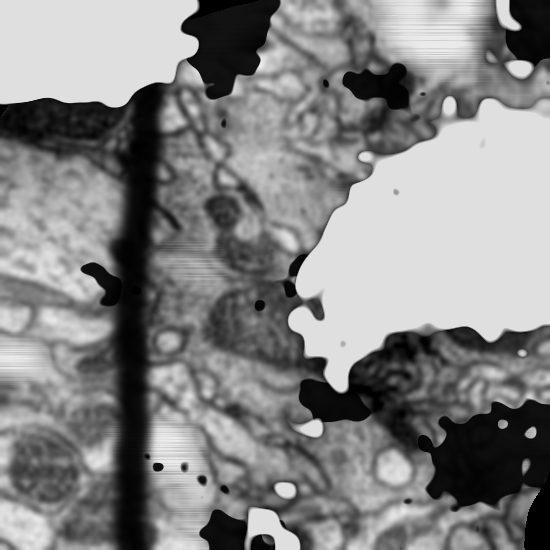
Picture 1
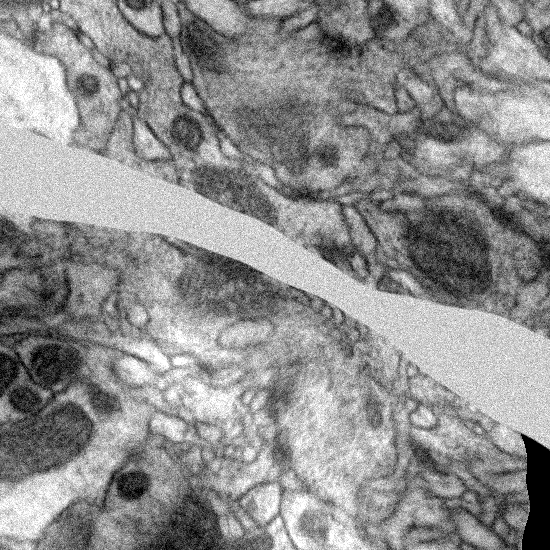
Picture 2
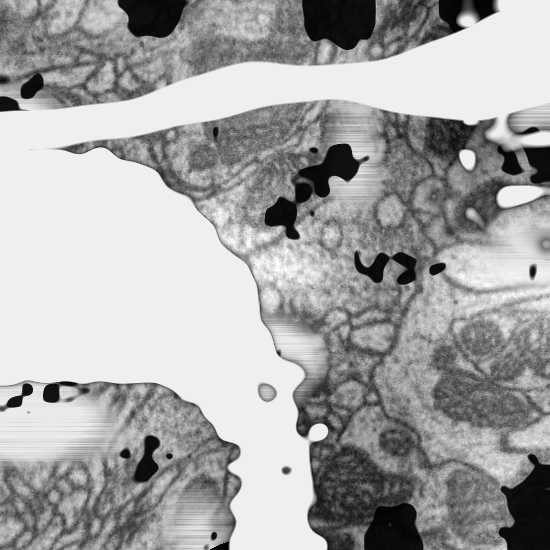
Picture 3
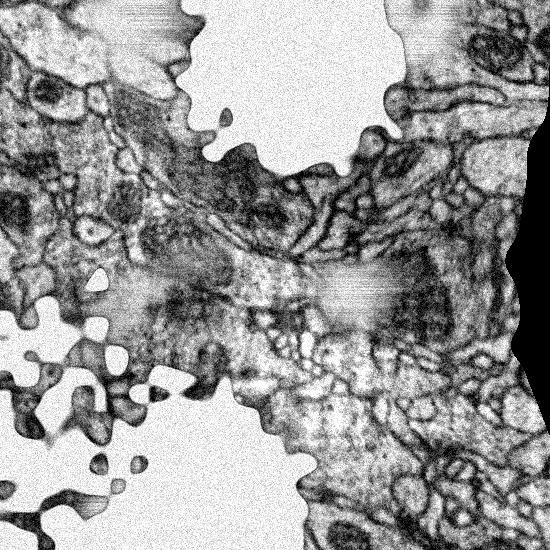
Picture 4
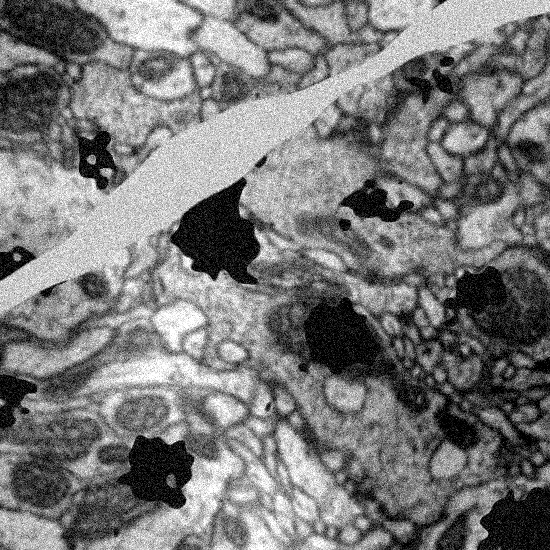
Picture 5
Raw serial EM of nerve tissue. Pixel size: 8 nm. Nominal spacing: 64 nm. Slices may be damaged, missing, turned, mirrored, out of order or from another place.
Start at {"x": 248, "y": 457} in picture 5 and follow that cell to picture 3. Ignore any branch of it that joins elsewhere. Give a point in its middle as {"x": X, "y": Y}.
{"x": 350, "y": 395}

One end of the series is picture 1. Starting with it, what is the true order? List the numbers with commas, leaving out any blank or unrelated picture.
1, 5, 2, 4, 3

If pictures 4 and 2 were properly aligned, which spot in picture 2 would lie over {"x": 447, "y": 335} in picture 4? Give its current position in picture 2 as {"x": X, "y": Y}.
{"x": 484, "y": 299}

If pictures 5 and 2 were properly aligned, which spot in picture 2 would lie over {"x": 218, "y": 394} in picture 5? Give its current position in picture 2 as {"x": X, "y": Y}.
{"x": 123, "y": 355}

